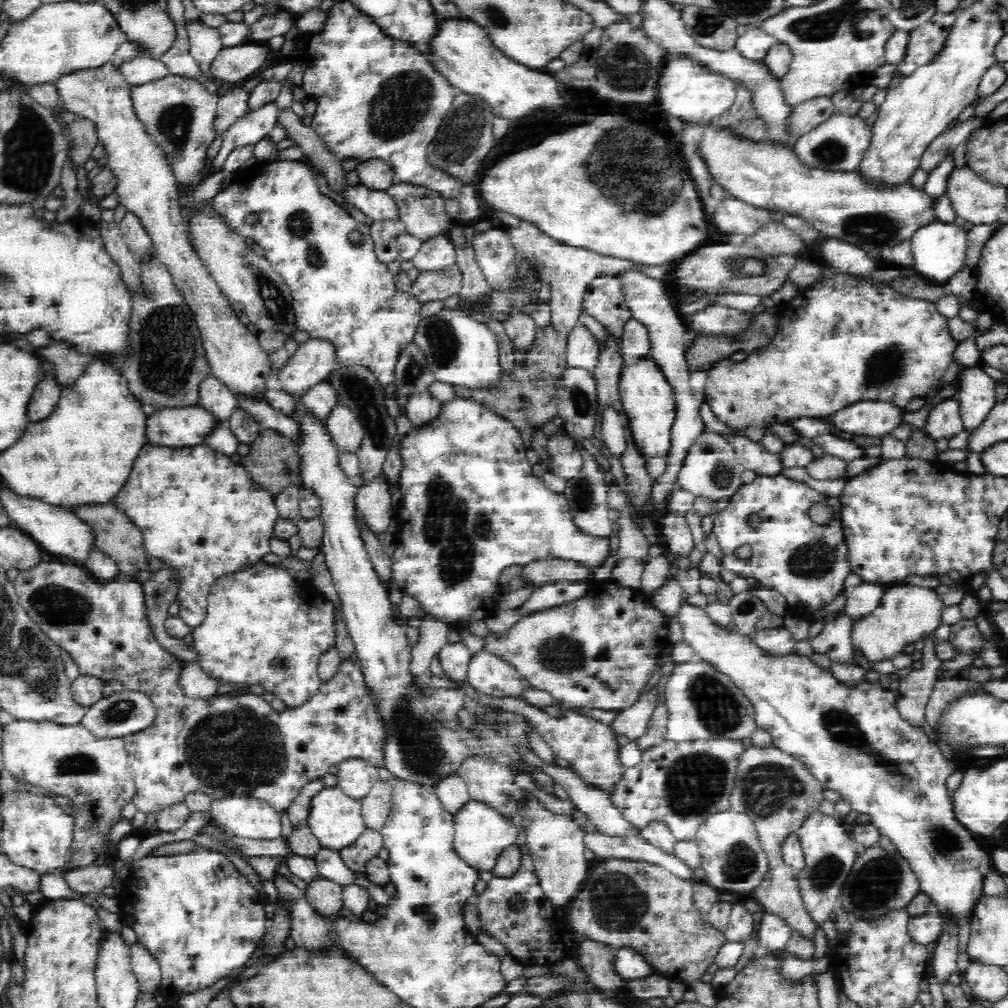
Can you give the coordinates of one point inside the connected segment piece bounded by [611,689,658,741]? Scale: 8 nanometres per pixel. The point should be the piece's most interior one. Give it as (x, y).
(633, 722)

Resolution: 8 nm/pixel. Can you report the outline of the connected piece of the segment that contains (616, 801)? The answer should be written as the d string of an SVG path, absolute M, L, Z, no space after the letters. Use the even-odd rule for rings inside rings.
M742 739L697 740L683 743L663 740L647 748L642 752L640 762L626 769L624 778L618 782L616 792L612 796L612 805L618 809L622 820L635 831L651 820L662 820L668 823L676 841L695 840L700 824L709 814L731 807L729 799L735 787L737 764L744 751Z

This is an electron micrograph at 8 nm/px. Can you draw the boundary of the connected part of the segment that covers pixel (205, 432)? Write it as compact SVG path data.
M199 403L163 408L148 417L146 438L172 448L193 447L206 441L218 424L218 417Z

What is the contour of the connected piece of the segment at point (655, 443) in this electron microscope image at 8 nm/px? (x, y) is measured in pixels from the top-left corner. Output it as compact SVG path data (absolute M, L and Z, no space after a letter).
M638 357L624 361L619 374L619 395L622 410L626 412L638 449L649 456L667 455L670 446L670 429L675 417L675 396L665 374L656 361Z

